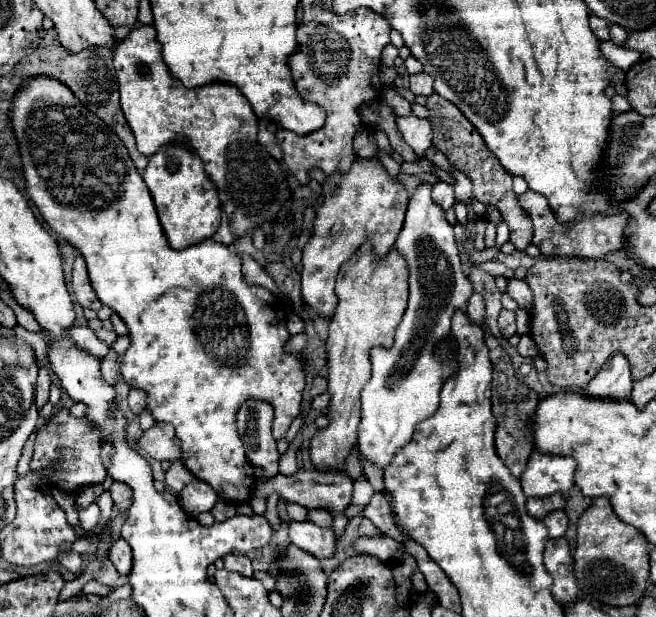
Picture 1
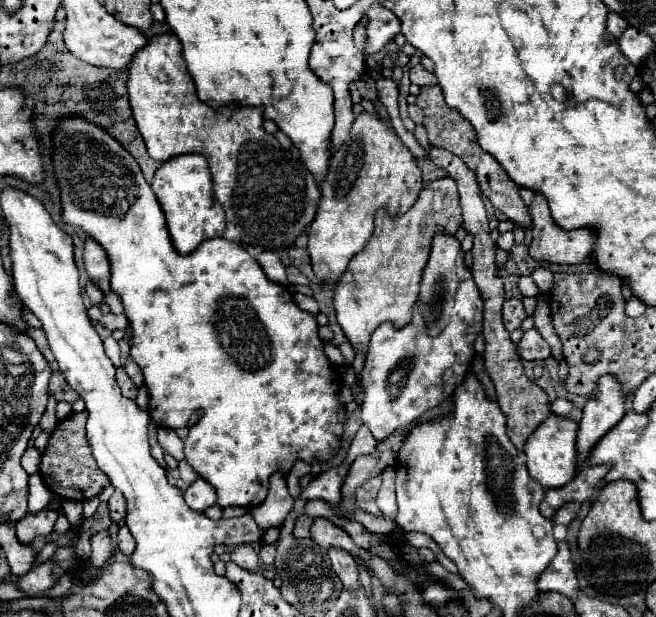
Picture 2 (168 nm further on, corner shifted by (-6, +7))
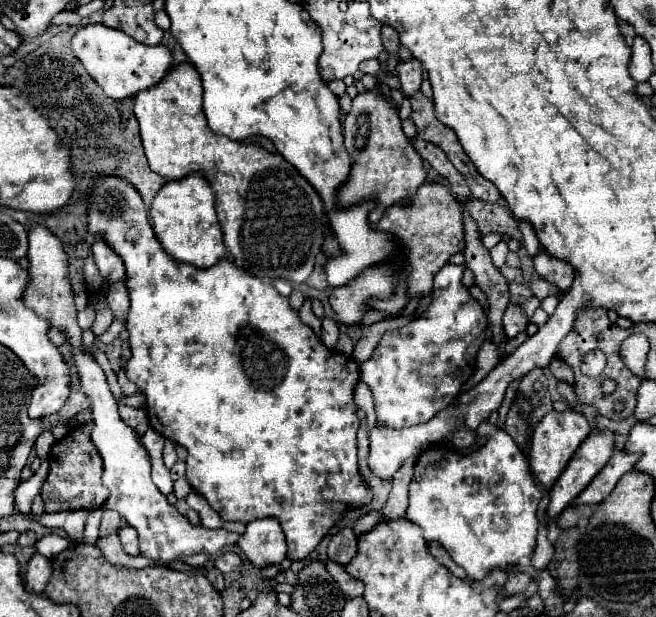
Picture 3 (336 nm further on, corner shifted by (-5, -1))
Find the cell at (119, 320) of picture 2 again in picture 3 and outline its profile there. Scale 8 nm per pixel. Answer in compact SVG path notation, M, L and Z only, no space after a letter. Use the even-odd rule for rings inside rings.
M101 308L101 310L97 310L97 318L95 318L93 326L91 326L93 334L95 334L95 336L101 336L101 334L111 326L111 322L113 322L113 314L111 314L109 308Z

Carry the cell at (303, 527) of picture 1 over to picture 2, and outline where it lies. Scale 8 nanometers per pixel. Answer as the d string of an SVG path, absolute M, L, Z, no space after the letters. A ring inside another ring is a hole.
M328 550L328 556L332 560L332 566L334 566L334 572L338 574L338 578L342 580L344 588L348 590L358 590L360 586L360 580L358 580L358 568L356 568L356 562L350 554L344 554L344 550Z

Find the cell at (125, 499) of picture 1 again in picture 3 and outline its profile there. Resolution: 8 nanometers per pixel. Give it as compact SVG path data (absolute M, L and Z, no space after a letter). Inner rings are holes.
M105 510L101 520L101 536L117 532L121 528L121 516L115 510Z

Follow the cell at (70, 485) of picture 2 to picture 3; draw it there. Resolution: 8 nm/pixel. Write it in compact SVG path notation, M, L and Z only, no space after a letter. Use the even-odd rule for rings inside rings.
M81 424L71 428L61 440L57 440L49 452L49 474L43 484L41 496L47 512L63 512L63 510L95 510L101 508L109 496L109 490L101 484L101 456L91 444L91 428L93 424Z

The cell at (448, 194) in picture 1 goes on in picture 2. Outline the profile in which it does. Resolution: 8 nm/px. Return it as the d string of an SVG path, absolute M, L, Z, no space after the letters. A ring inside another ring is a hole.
M440 178L430 182L416 204L402 216L390 216L386 210L376 212L376 228L366 246L354 254L346 272L334 288L336 320L352 342L354 350L366 350L370 334L382 322L402 326L410 322L412 308L418 300L422 270L430 258L432 238L436 234L456 234L462 226L462 210L458 202L456 182Z

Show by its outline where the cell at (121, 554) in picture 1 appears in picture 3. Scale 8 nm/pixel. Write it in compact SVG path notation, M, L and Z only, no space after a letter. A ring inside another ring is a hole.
M125 526L119 530L119 538L121 538L121 546L127 554L139 556L139 544L137 544L137 532L131 526Z

